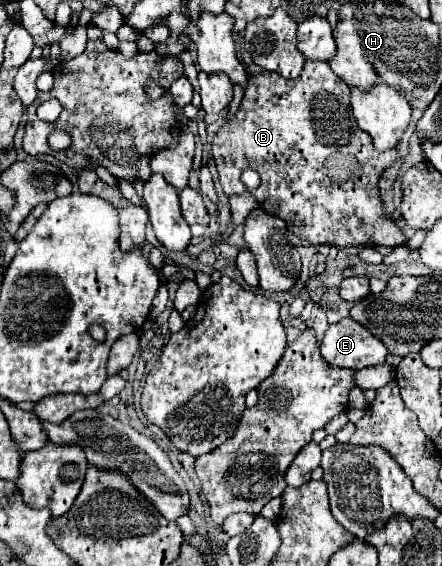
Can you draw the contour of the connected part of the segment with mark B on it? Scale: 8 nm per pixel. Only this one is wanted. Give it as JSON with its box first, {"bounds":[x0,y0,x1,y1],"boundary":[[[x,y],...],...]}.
{"bounds":[213,62,405,246],"boundary":[[[305,62],[305,68],[297,80],[287,80],[277,72],[261,72],[249,78],[241,108],[235,118],[225,122],[213,140],[213,160],[219,172],[223,192],[243,194],[247,188],[241,182],[241,174],[253,168],[261,176],[259,188],[253,190],[259,206],[285,220],[289,232],[311,244],[327,246],[357,246],[357,244],[405,244],[401,228],[383,216],[383,202],[379,198],[377,182],[381,172],[397,160],[397,150],[377,152],[365,132],[357,128],[349,104],[349,86],[331,70],[325,62]]]}

